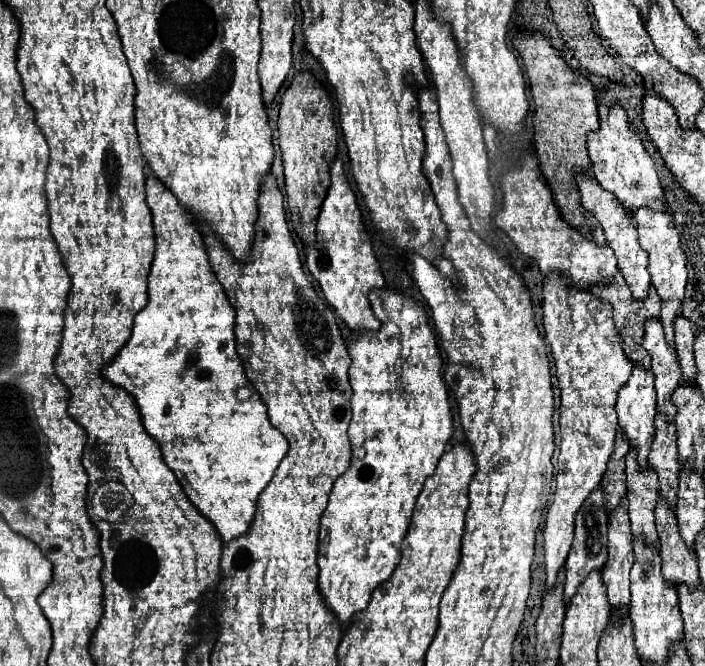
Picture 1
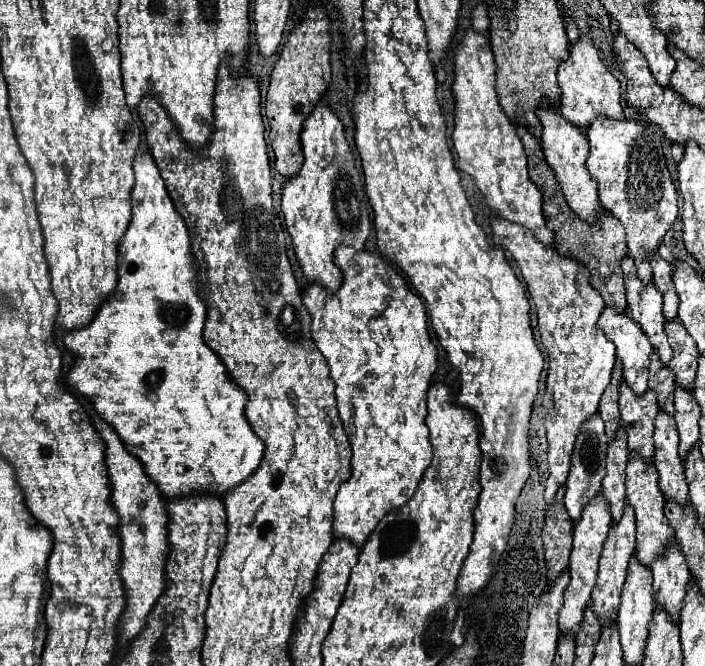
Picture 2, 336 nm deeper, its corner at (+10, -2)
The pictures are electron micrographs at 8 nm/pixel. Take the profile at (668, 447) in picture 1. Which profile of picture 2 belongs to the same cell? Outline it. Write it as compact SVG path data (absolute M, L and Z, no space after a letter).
M652 352L650 356L650 378L648 378L648 388L656 394L658 398L658 406L662 412L668 412L670 416L674 416L674 404L672 404L672 394L676 390L676 382L674 382L674 374L670 372L668 366L664 366L658 356Z

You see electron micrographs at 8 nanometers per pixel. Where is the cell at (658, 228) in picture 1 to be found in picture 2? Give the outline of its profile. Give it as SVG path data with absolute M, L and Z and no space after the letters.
M596 118L588 132L590 156L586 168L600 186L602 206L618 218L626 230L628 254L642 282L652 282L650 254L658 252L664 234L678 216L678 194L662 152L662 132L648 122Z

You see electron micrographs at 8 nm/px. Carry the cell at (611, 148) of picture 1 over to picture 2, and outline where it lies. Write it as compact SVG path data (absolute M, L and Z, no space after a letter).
M580 38L574 46L570 46L570 56L564 60L558 68L558 84L562 88L562 102L560 102L560 114L570 120L572 126L580 128L584 134L588 132L594 118L606 116L606 118L618 118L624 120L622 112L622 90L616 76L612 76L606 66L602 64L594 44L588 38Z

